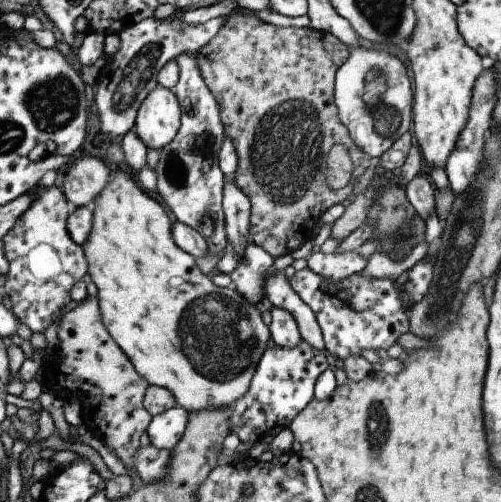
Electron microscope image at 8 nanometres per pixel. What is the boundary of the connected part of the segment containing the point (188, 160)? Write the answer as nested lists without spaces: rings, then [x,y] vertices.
[[[180,53],[175,59],[179,81],[172,90],[181,110],[181,128],[170,145],[160,150],[156,191],[178,222],[198,231],[208,243],[209,255],[222,255],[228,245],[223,211],[225,178],[219,167],[220,149],[224,143],[224,125],[214,95],[200,73],[196,53]]]

